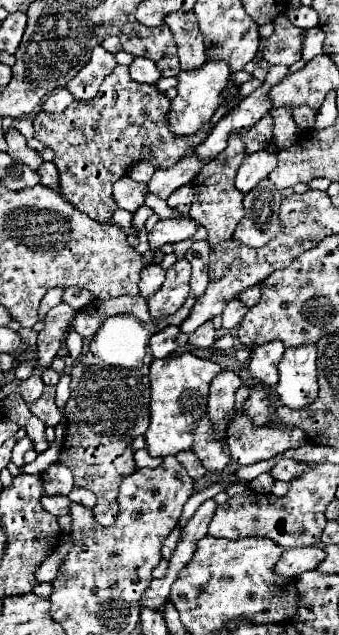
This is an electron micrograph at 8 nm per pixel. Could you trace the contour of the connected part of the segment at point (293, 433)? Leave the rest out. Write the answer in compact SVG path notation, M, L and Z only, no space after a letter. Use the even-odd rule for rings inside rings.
M243 413L235 417L229 425L229 451L235 453L235 461L239 465L253 465L263 459L271 459L277 453L293 447L301 447L307 443L305 433L301 429L289 427L273 427L273 429L255 429Z

